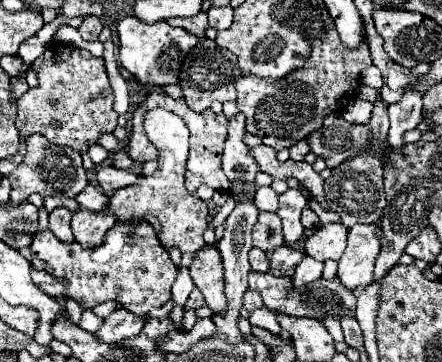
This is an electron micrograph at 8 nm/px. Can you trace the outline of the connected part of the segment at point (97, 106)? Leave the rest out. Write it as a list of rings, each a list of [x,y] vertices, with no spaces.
[[[50,43],[30,67],[38,75],[40,85],[18,101],[16,127],[22,139],[38,133],[56,145],[68,145],[84,153],[86,141],[96,143],[100,135],[114,131],[118,113],[112,109],[114,95],[102,57],[94,57],[90,51],[72,45]]]

